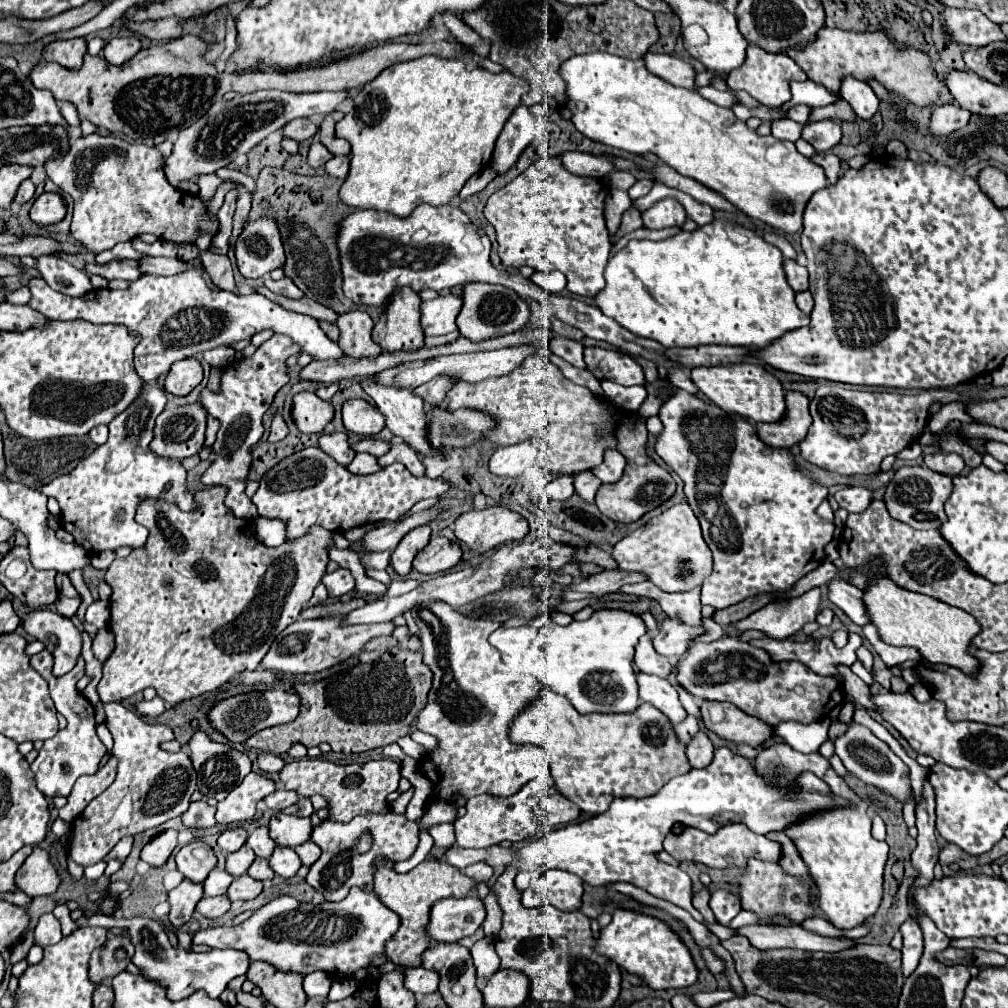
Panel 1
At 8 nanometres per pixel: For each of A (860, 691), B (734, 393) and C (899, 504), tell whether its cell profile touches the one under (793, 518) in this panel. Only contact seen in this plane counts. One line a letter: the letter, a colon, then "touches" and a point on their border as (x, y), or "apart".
A: apart
B: touches (732, 412)
C: apart

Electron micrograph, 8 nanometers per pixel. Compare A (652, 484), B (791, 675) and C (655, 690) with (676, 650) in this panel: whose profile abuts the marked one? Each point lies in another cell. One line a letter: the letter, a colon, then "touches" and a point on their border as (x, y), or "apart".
A: apart
B: touches (684, 652)
C: apart

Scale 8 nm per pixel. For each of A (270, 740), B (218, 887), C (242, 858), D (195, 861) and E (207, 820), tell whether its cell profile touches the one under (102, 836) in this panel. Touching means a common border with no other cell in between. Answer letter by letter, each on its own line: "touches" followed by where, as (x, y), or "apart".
A: apart
B: apart
C: apart
D: apart
E: touches (187, 810)

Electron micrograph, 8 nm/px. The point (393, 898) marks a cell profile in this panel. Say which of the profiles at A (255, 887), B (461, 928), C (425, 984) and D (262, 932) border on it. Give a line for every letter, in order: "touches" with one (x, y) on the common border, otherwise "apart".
A: apart
B: touches (432, 906)
C: touches (412, 967)
D: touches (392, 911)

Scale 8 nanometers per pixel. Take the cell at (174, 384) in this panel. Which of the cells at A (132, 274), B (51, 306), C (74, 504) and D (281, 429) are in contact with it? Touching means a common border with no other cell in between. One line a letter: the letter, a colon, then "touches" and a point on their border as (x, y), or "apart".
A: apart
B: touches (181, 359)
C: touches (166, 391)
D: apart

